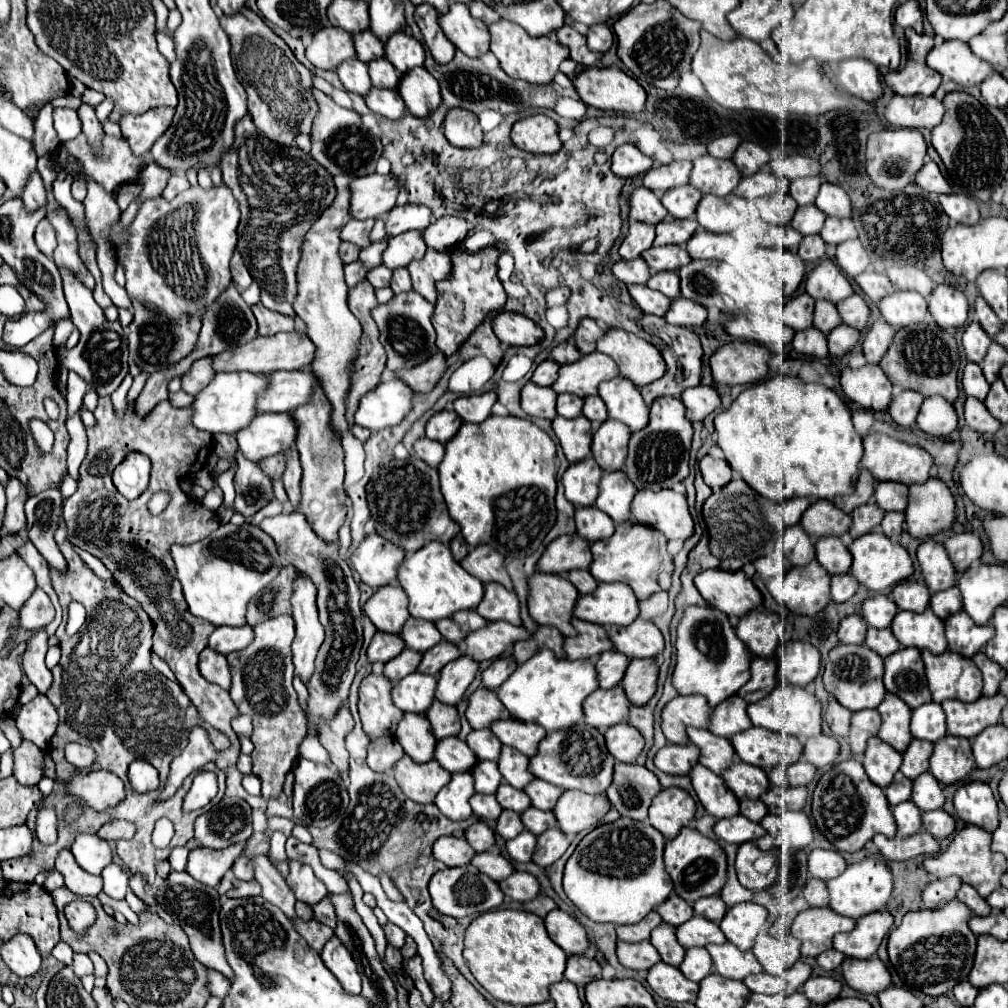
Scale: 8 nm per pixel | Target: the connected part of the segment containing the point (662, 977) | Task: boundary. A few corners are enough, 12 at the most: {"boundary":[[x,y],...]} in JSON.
{"boundary":[[657,963],[649,987],[669,1001],[695,1001],[697,983],[677,967]]}

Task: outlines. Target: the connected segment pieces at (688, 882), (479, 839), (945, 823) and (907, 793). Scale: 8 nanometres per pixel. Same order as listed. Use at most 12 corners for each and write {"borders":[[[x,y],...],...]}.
{"borders":[[[693,827],[665,845],[665,871],[687,903],[717,895],[727,861]],[[483,821],[465,831],[465,839],[477,853],[495,845],[495,833]],[[943,809],[927,811],[923,829],[935,839],[955,831],[955,819]],[[897,771],[885,797],[891,807],[911,797],[911,779]]]}

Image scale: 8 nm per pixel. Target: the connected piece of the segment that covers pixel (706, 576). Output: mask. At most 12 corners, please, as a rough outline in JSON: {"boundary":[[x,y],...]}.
{"boundary":[[707,569],[693,583],[735,621],[761,605],[743,571]]}

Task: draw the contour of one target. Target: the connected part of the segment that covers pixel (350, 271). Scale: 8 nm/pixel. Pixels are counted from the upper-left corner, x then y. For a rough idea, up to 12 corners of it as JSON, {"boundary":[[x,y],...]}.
{"boundary":[[361,261],[357,267],[345,265],[345,281],[349,287],[363,281],[367,271]]}

